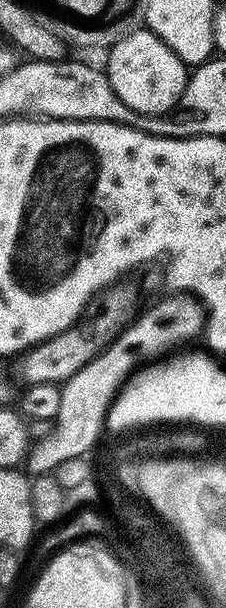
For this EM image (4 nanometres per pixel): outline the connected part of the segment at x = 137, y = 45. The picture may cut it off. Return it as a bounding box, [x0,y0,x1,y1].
[106,29,189,116]

